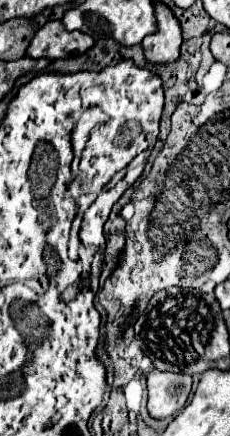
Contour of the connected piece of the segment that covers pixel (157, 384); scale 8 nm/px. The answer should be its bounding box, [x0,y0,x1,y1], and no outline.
[146,371,192,419]

